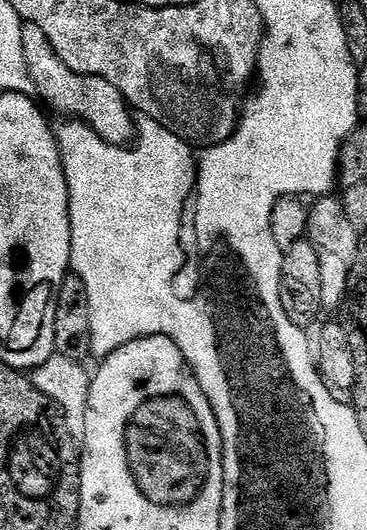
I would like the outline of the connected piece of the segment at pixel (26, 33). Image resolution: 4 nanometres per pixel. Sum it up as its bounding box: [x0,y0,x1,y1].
[22,22,138,146]

